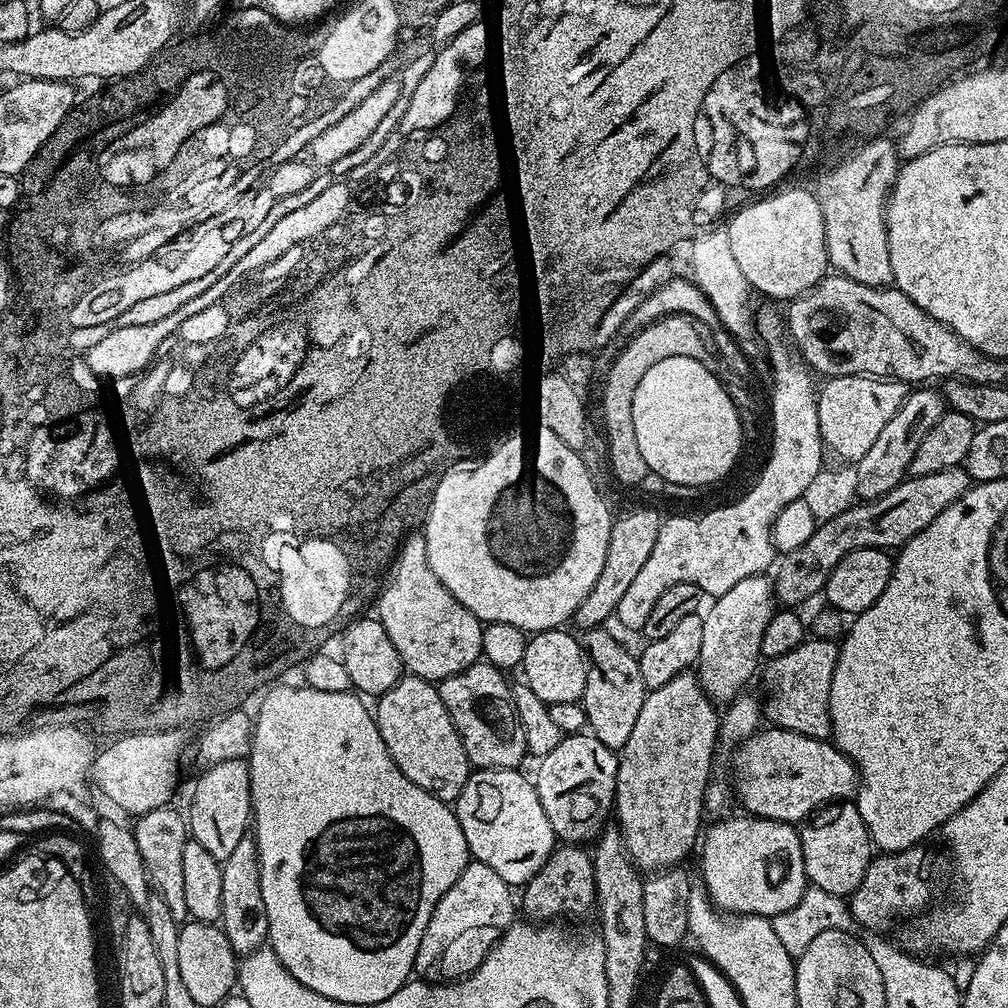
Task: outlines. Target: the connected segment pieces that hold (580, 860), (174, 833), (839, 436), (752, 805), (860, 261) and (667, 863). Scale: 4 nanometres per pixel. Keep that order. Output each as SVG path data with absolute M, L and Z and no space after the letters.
M560 846L552 857L523 885L522 912L532 922L552 922L555 916L584 916L597 903L596 879L591 855L580 846Z
M173 806L155 808L149 812L139 813L135 817L136 824L131 825L134 842L138 842L138 854L142 854L142 862L148 871L149 885L159 893L162 902L170 909L174 918L184 922L189 919L186 910L185 879L182 874L182 850L186 850L190 839L190 829L185 813Z
M834 376L823 381L818 388L816 409L820 436L825 449L844 460L855 462L874 446L878 434L886 422L898 414L902 402L910 391L902 380L890 380L878 376Z
M766 728L758 730L733 751L737 752L732 756L731 783L735 799L744 807L741 809L745 813L759 816L761 820L777 820L796 826L807 821L815 808L831 800L844 802L855 797L858 787L856 766L836 749L835 744L785 728Z
M872 138L860 144L835 166L829 167L832 169L814 188L826 226L829 265L839 275L875 288L886 288L892 284L884 209L902 163L895 143L884 139Z
M695 675L679 676L645 695L638 722L626 746L618 752L620 765L614 805L614 820L616 816L615 823L624 835L628 856L641 873L655 874L683 865L692 847L693 852L697 847L702 836L700 823L706 820L704 795L713 779L712 755L720 740L720 721L717 705L712 703Z

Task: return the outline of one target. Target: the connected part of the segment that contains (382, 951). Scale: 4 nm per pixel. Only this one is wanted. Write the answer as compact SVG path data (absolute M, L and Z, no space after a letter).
M273 687L273 692L261 702L260 713L255 713L254 716L252 752L246 757L252 791L254 839L260 859L262 902L266 902L268 919L267 943L282 962L282 966L286 966L286 970L290 970L290 974L294 974L294 978L298 978L302 986L314 990L314 994L346 1002L349 1006L370 1006L374 1002L386 1002L390 994L398 994L400 987L409 983L416 967L418 946L434 914L434 906L438 906L442 894L446 894L446 890L450 890L450 886L458 882L458 874L462 874L462 870L468 865L470 853L455 811L445 801L422 790L422 786L410 782L410 778L406 778L406 774L398 770L394 758L390 758L390 750L386 750L386 742L382 742L375 715L370 711L369 705L367 708L363 704L365 701L355 691L326 694L326 690L299 687Z

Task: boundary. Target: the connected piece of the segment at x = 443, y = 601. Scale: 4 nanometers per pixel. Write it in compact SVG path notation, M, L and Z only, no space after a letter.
M412 540L404 554L399 576L384 596L384 603L378 606L378 619L386 634L390 634L390 642L394 642L405 669L422 680L439 682L481 659L482 621L470 614L450 590L440 588L433 580L424 566L424 548L420 540Z

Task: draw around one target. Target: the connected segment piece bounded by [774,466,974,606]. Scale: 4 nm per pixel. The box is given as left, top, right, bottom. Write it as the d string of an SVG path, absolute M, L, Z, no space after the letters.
M962 466L942 470L938 474L913 476L904 479L898 486L894 486L894 490L882 494L882 498L856 502L852 507L842 510L829 520L817 523L814 534L810 534L808 541L802 542L802 546L798 546L798 550L790 550L779 557L774 568L774 573L776 572L776 576L774 575L775 599L779 603L781 600L784 603L781 605L784 606L800 606L796 604L806 603L811 596L819 597L824 591L834 566L838 566L838 562L842 562L842 558L846 558L846 554L850 554L854 550L862 550L863 548L899 550L903 548L907 540L914 538L914 534L926 530L926 526L930 526L930 522L934 522L934 518L938 518L938 514L942 514L942 510L946 510L946 506L958 502L958 498L965 496L973 483L972 477Z

